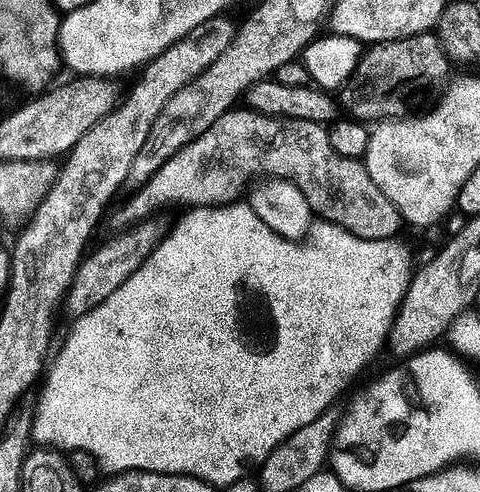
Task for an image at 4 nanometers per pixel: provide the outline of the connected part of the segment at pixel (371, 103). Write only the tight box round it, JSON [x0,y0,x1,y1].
[339,32,451,121]

